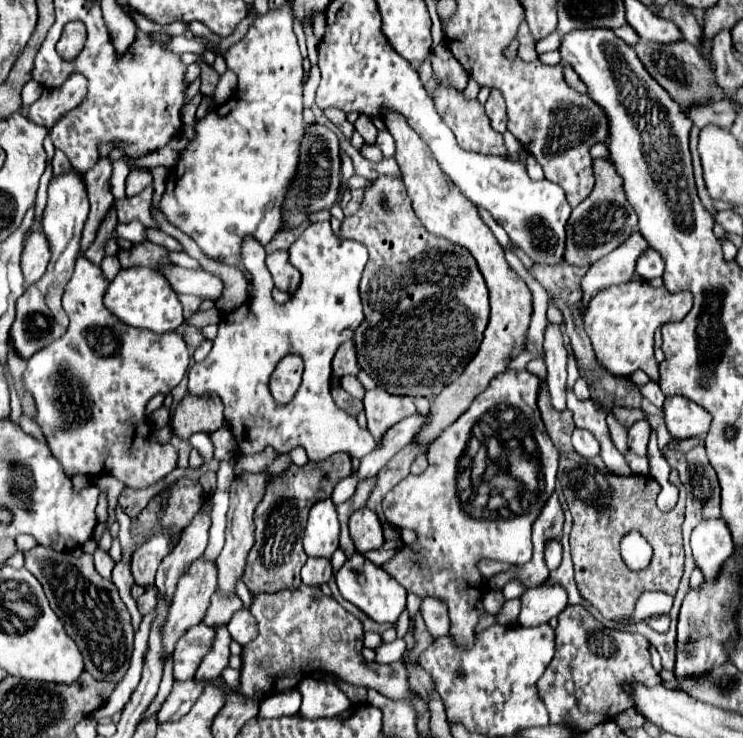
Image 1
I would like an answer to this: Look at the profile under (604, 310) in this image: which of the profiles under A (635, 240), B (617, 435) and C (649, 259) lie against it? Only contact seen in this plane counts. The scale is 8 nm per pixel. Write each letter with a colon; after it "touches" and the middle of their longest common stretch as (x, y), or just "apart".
A: touches (604, 290)
B: apart
C: touches (641, 278)

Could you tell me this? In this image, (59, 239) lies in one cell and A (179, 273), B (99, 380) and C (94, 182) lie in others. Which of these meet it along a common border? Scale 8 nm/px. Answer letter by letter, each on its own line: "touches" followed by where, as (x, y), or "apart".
A: apart
B: touches (64, 311)
C: touches (88, 214)

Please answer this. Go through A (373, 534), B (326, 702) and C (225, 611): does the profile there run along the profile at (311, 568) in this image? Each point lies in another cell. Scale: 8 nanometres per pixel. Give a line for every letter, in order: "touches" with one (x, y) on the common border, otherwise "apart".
A: apart
B: apart
C: apart

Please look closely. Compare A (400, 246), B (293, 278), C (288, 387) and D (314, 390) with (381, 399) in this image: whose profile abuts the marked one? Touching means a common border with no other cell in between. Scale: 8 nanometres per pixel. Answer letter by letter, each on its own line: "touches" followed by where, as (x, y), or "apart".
A: touches (394, 394)
B: apart
C: apart
D: touches (372, 434)

